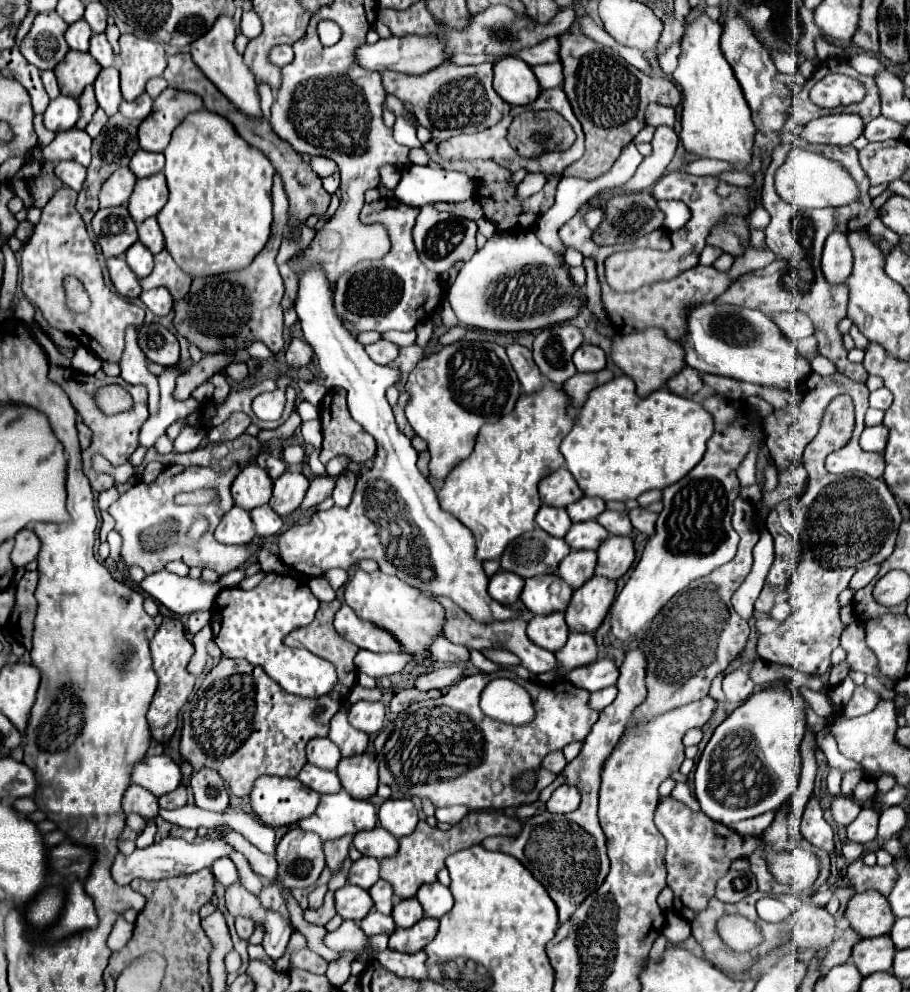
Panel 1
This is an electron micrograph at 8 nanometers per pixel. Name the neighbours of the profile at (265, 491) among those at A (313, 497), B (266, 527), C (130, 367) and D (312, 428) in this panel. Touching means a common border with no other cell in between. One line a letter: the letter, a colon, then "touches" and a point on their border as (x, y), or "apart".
A: apart
B: touches (259, 505)
C: apart
D: apart

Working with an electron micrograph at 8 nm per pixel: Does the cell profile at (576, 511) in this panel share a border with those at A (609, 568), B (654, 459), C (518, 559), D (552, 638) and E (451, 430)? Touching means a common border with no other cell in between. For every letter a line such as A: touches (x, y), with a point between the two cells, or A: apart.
A: apart
B: touches (595, 496)
C: apart
D: apart
E: apart

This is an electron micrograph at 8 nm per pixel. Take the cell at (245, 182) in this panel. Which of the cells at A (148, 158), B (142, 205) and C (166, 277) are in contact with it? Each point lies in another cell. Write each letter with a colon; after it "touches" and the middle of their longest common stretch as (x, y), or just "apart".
A: touches (164, 162)
B: touches (168, 193)
C: touches (177, 263)

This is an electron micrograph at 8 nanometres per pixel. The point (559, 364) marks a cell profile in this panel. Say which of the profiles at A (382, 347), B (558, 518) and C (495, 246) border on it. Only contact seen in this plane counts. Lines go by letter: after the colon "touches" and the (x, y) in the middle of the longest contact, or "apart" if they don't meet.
A: apart
B: apart
C: touches (555, 324)

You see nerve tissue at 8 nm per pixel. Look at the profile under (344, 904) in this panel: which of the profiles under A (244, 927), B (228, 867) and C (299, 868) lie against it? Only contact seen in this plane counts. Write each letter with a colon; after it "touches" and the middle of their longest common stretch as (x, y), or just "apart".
A: apart
B: apart
C: apart

